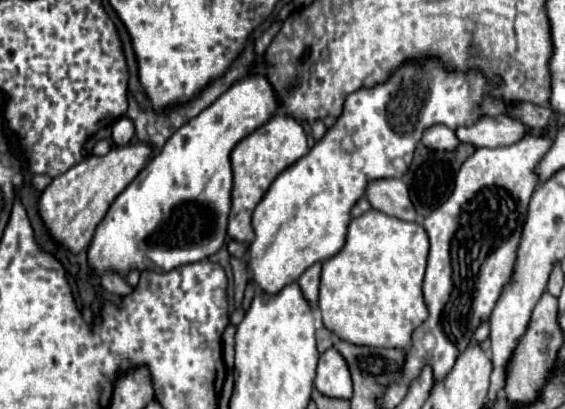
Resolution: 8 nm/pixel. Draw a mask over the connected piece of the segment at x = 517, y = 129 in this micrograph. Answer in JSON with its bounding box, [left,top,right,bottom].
[456,113,532,147]

